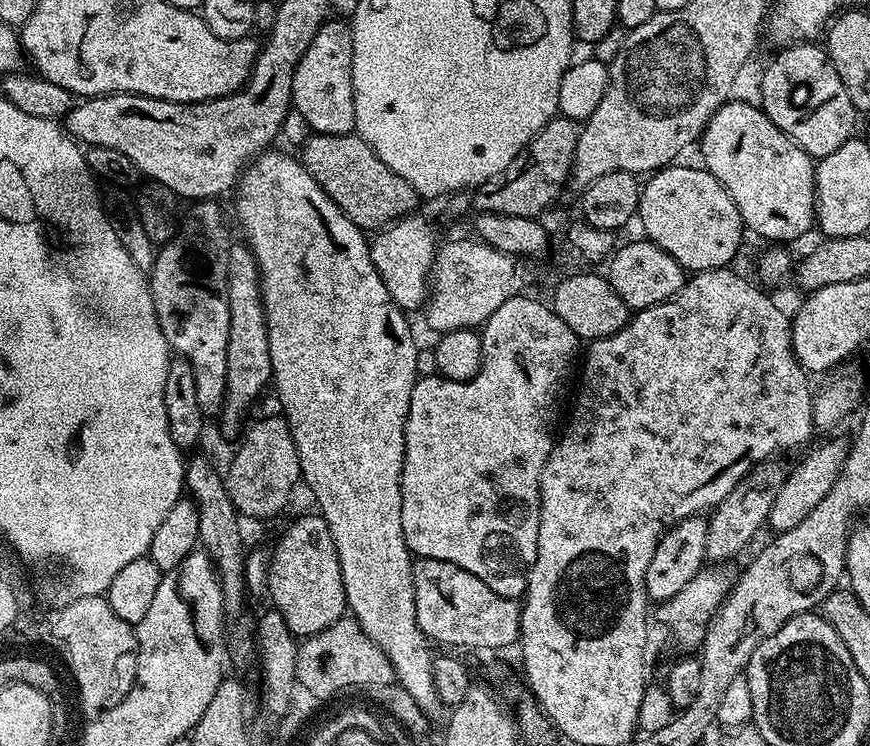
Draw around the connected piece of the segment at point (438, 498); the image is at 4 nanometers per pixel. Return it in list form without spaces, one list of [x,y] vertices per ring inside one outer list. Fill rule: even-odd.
[[[521,294],[502,302],[502,306],[498,306],[498,310],[494,310],[494,314],[490,314],[490,318],[482,325],[480,341],[482,342],[482,366],[472,380],[460,384],[457,380],[446,380],[439,374],[421,375],[410,394],[410,410],[404,427],[404,469],[400,483],[402,534],[413,557],[454,562],[462,566],[462,570],[470,570],[474,578],[482,578],[482,582],[486,582],[490,590],[503,596],[520,598],[528,591],[528,572],[538,554],[542,470],[550,458],[554,437],[557,435],[556,423],[560,420],[560,399],[564,396],[564,383],[572,372],[572,363],[575,360],[577,363],[582,341],[574,334],[574,330],[570,330],[570,326],[566,326],[566,322],[562,322],[562,318],[558,318],[558,314],[552,307],[545,301],[543,304],[540,300],[531,300],[528,294]]]

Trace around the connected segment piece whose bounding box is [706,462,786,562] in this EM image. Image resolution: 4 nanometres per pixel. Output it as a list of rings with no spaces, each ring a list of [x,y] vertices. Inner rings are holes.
[[[765,462],[757,464],[743,480],[738,482],[738,486],[734,486],[734,490],[730,490],[730,494],[719,497],[716,509],[713,510],[712,516],[707,517],[708,534],[706,536],[706,554],[708,560],[712,562],[724,562],[720,560],[732,560],[768,523],[768,515],[770,514],[770,506],[774,506],[774,498],[778,494],[778,490],[782,486],[786,475],[786,468],[776,464],[780,462]]]

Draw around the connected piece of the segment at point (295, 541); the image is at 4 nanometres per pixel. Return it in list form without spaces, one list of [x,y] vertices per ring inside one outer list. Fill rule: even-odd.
[[[319,514],[302,516],[285,530],[269,559],[266,592],[267,595],[270,594],[273,602],[271,605],[282,614],[292,634],[298,638],[307,638],[314,633],[320,633],[347,613],[341,562],[338,558],[337,547],[334,546],[333,535],[330,534],[329,524],[323,516]]]

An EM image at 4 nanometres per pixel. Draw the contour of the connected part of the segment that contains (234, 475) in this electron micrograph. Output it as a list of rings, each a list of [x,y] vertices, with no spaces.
[[[283,415],[264,416],[260,421],[249,423],[239,441],[240,449],[232,456],[224,485],[228,487],[230,502],[234,502],[241,517],[252,520],[268,520],[276,516],[288,504],[296,483],[301,483],[300,459],[290,434],[290,426]]]

